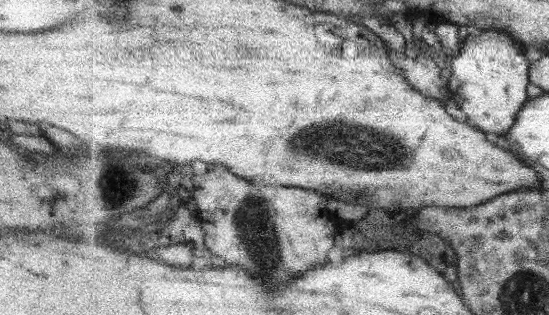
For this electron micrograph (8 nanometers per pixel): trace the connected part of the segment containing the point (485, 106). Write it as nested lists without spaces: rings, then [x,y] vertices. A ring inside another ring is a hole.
[[[483,30],[478,36],[470,36],[463,43],[461,55],[452,60],[452,96],[471,121],[488,131],[493,139],[503,138],[516,125],[521,109],[530,99],[529,87],[532,81],[531,61],[523,53],[521,45],[509,33],[499,30]]]

